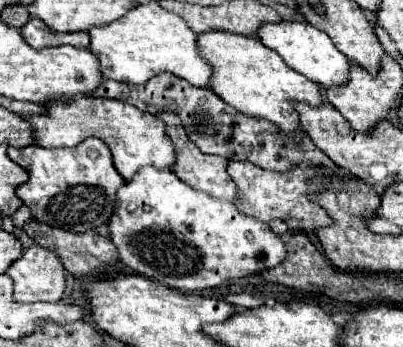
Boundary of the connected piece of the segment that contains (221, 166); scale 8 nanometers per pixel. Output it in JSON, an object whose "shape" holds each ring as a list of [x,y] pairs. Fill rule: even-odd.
{"shape":[[[166,110],[166,112],[158,112],[156,114],[164,124],[166,124],[166,134],[170,136],[172,144],[174,144],[174,152],[176,152],[176,162],[172,166],[172,170],[180,176],[180,180],[184,180],[188,186],[196,188],[196,190],[202,190],[210,196],[216,196],[216,198],[224,198],[224,200],[230,200],[234,202],[236,200],[236,184],[232,184],[232,178],[228,176],[226,172],[226,166],[228,166],[228,160],[226,158],[220,158],[220,156],[208,156],[208,154],[202,154],[196,144],[192,144],[180,124],[180,118]]]}

